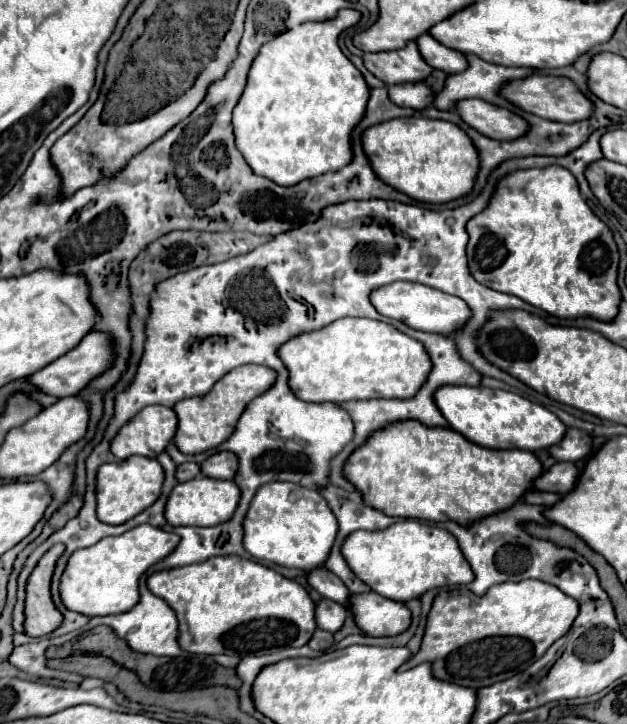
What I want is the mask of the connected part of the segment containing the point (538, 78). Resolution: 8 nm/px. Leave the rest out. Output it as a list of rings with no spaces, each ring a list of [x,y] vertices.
[[[532,75],[520,81],[508,81],[504,89],[500,91],[500,97],[510,101],[514,107],[550,119],[550,121],[562,121],[562,123],[574,123],[588,119],[592,115],[592,103],[576,89],[576,85],[566,77],[552,77],[552,75]]]

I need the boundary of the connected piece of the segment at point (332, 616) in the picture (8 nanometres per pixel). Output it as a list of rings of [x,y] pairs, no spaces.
[[[320,597],[320,601],[316,601],[314,617],[316,617],[318,629],[330,631],[330,633],[338,631],[344,625],[346,615],[348,611],[342,605],[336,605],[336,601],[328,601],[326,597]]]

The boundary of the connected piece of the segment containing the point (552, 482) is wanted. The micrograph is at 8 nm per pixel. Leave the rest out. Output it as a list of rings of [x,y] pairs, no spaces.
[[[554,463],[550,469],[546,469],[532,487],[538,491],[552,491],[552,493],[568,493],[578,477],[578,469],[574,463]]]

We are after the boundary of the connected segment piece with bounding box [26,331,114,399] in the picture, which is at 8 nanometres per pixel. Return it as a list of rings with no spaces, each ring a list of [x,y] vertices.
[[[92,331],[92,333],[88,333],[88,337],[84,337],[80,341],[80,345],[76,345],[76,349],[70,349],[68,353],[64,353],[64,357],[58,357],[56,361],[46,365],[44,369],[28,375],[26,381],[30,385],[34,385],[36,389],[40,389],[42,393],[46,393],[46,395],[54,395],[58,399],[70,397],[70,395],[76,395],[84,385],[88,385],[90,379],[104,373],[110,367],[112,359],[114,359],[112,337],[106,335],[106,333]]]

